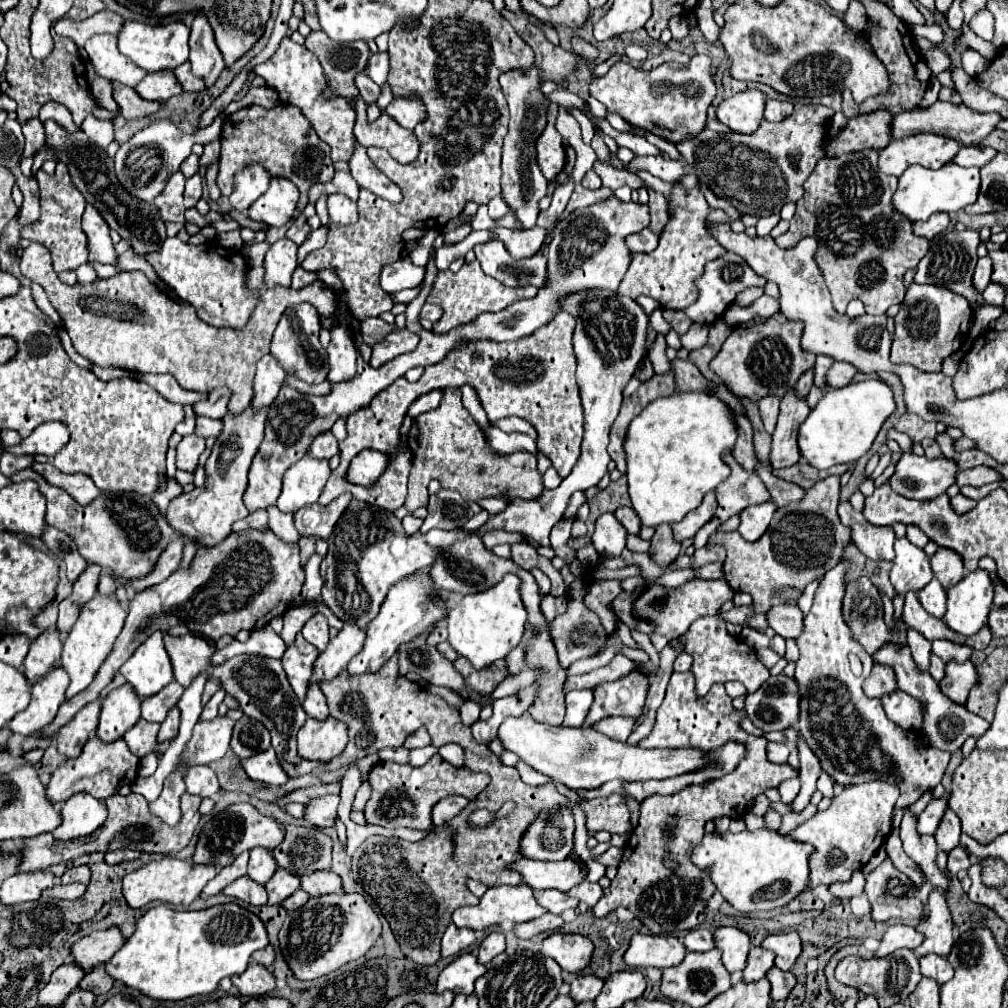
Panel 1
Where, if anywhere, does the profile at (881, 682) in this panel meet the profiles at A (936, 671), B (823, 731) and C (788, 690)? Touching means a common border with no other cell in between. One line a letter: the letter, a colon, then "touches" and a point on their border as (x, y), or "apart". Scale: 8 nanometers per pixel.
A: apart
B: touches (863, 684)
C: apart

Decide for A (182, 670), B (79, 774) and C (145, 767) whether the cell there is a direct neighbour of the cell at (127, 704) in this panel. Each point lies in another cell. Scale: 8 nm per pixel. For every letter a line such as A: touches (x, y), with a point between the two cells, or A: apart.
A: apart
B: touches (106, 742)
C: apart

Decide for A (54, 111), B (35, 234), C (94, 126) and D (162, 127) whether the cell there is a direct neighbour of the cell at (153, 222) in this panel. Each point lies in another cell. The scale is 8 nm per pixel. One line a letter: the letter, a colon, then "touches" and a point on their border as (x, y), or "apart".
A: touches (61, 125)
B: touches (72, 183)
C: touches (92, 140)
D: touches (126, 188)

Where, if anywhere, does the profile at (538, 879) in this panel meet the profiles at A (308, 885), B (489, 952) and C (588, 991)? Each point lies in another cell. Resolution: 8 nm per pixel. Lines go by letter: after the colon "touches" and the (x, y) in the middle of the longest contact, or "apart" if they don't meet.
A: apart
B: apart
C: apart

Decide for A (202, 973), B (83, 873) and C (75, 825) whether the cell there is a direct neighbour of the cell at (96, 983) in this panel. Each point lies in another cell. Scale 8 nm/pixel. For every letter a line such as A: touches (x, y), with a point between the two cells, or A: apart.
A: touches (108, 973)
B: apart
C: apart

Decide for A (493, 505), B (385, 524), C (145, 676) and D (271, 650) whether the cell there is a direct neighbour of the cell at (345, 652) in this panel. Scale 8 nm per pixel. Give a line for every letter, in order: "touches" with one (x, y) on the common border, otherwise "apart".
A: apart
B: touches (354, 625)
C: apart
D: apart

